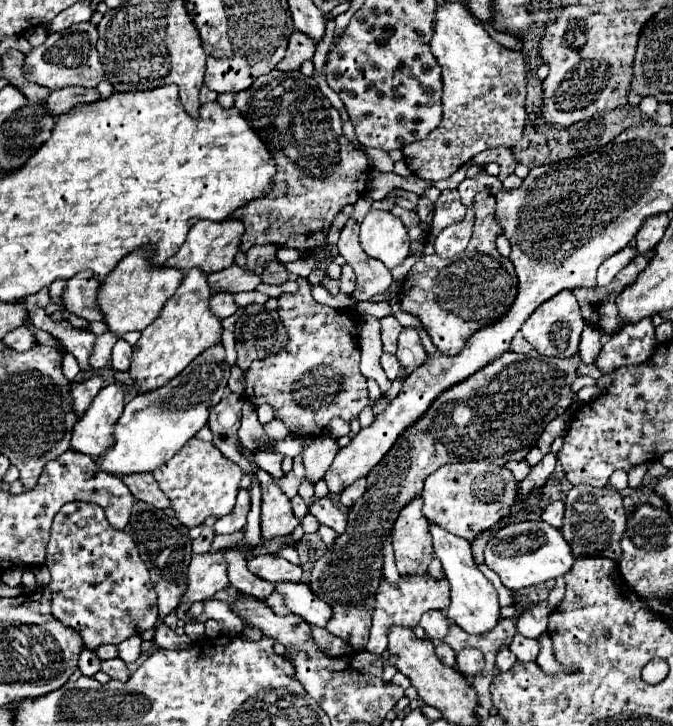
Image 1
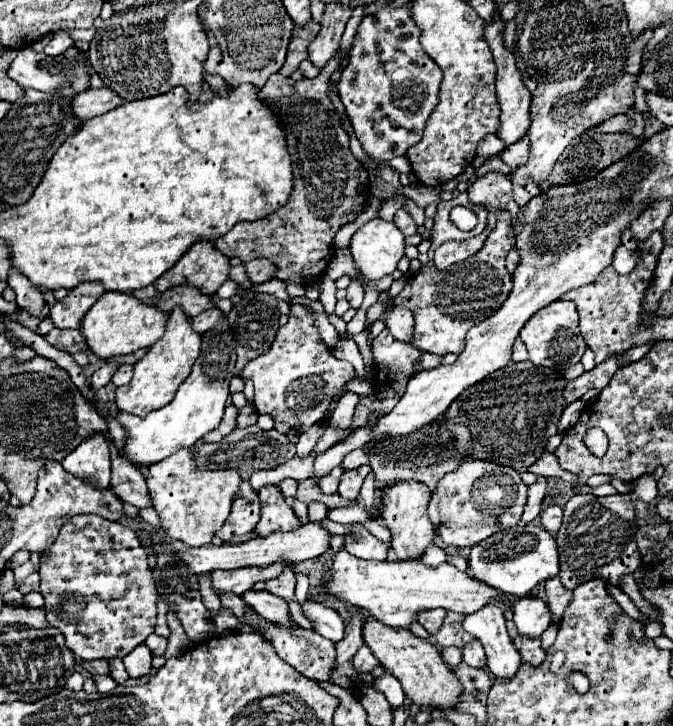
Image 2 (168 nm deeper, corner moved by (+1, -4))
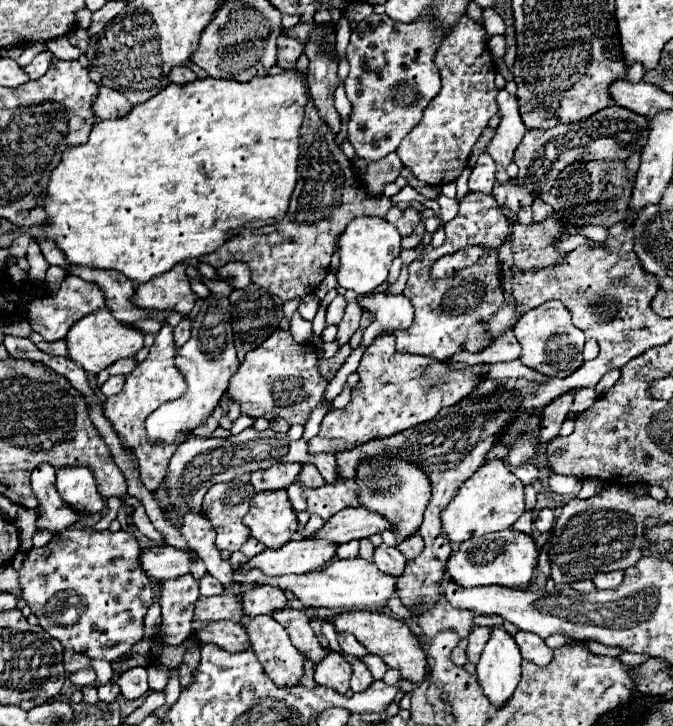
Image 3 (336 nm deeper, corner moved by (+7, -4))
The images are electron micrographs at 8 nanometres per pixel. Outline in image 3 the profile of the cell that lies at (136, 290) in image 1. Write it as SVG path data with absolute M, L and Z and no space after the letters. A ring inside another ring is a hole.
M104 308L104 310L98 310L94 314L88 314L80 322L76 322L76 326L72 326L72 330L68 332L68 338L66 338L68 358L74 360L80 368L84 368L84 372L98 374L104 368L108 368L110 364L114 364L116 360L136 356L136 352L144 346L142 338L144 338L144 334L140 330L118 322L108 312L108 308Z

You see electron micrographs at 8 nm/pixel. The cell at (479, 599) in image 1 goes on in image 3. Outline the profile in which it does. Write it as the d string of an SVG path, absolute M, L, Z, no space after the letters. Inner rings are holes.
M494 626L482 658L476 664L476 676L484 696L496 708L504 706L508 698L512 698L520 682L520 662L522 656L514 638L506 630Z

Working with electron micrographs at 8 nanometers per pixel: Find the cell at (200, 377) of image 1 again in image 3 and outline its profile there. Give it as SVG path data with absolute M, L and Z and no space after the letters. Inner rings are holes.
M208 294L200 306L198 316L192 320L192 336L176 354L176 368L184 374L188 388L178 400L166 402L146 418L146 434L152 442L172 444L182 432L192 432L198 424L202 424L218 406L232 374L236 374L240 360L236 358L230 322L232 318L226 304L230 304L226 296Z

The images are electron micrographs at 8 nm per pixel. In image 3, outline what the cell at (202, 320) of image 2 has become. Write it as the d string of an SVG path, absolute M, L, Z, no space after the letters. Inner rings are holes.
M182 322L174 328L174 342L176 342L176 348L180 348L182 344L186 344L190 338L190 322Z

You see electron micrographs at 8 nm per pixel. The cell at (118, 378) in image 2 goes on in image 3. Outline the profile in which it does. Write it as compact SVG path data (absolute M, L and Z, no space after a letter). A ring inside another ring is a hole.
M112 376L112 378L108 378L104 384L102 384L102 394L108 398L108 396L114 396L114 394L118 394L120 390L122 390L122 386L124 386L124 376Z

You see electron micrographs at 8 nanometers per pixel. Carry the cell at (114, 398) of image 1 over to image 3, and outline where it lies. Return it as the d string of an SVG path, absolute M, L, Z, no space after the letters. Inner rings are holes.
M68 466L56 470L56 490L62 502L86 516L100 514L104 510L104 498L98 494L92 472L84 466Z

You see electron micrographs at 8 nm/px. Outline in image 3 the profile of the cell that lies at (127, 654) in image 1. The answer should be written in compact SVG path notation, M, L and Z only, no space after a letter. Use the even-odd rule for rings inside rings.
M138 666L134 670L128 670L128 672L120 674L118 686L120 686L120 694L126 700L136 700L136 698L144 696L150 690L148 680L146 680L146 668Z

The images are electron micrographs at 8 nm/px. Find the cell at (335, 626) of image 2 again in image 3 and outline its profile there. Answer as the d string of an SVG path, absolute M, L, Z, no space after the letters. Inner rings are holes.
M338 634L338 642L340 642L340 646L342 646L342 650L346 652L346 654L350 654L350 656L356 656L356 658L364 658L364 656L368 656L370 652L352 636L352 634Z

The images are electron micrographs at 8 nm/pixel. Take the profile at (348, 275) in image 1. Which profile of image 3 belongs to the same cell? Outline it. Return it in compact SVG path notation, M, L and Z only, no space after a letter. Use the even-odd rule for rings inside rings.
M348 290L344 296L348 300L348 306L346 306L344 318L342 318L340 326L338 326L338 336L336 336L338 348L348 344L352 334L360 328L360 316L362 316L362 308L356 304L356 294L352 294L352 290Z

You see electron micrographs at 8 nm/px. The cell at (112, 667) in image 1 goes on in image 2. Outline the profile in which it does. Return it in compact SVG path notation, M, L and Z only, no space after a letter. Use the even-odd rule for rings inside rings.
M106 660L82 662L82 666L84 666L92 676L98 676L98 674L110 674L110 668L108 668L108 662L106 662Z

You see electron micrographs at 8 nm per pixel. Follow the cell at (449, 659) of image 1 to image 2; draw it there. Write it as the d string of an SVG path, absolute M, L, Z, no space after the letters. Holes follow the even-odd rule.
M442 648L442 660L450 666L450 668L454 668L454 666L458 666L460 662L462 662L462 650L460 648Z

